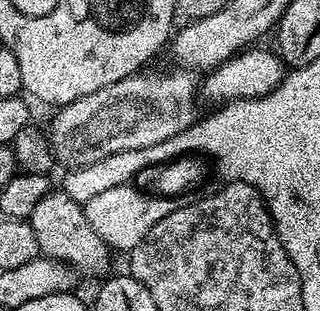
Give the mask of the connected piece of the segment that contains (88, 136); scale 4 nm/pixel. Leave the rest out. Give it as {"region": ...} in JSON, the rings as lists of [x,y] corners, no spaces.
{"region":[[[175,68],[169,74],[148,74],[149,72],[141,72],[132,74],[129,78],[118,80],[114,84],[110,84],[106,88],[98,88],[98,92],[90,92],[90,96],[82,96],[78,100],[74,100],[70,104],[59,107],[55,111],[56,114],[52,118],[52,127],[47,127],[46,137],[48,143],[52,146],[52,153],[55,161],[64,165],[64,168],[75,168],[77,166],[85,166],[86,164],[94,164],[98,160],[102,160],[106,156],[110,156],[114,152],[130,152],[134,148],[150,148],[154,144],[162,144],[162,140],[170,140],[170,136],[178,136],[186,128],[190,128],[198,117],[196,111],[196,92],[198,96],[198,82],[192,79],[193,71],[188,68]]]}

